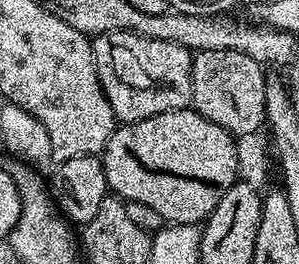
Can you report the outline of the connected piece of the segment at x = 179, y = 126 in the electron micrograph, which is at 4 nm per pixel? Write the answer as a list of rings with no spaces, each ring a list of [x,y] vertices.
[[[174,108],[162,114],[152,114],[149,118],[144,118],[138,122],[126,122],[118,125],[116,129],[114,129],[113,135],[109,137],[108,144],[105,146],[103,161],[105,163],[107,184],[109,185],[110,191],[112,191],[116,197],[122,200],[128,200],[130,203],[142,202],[147,209],[154,210],[159,217],[165,218],[161,220],[169,224],[178,224],[180,226],[199,224],[207,219],[209,215],[213,213],[213,210],[219,202],[223,200],[224,194],[239,178],[237,173],[236,141],[234,135],[230,134],[228,130],[223,129],[218,122],[213,122],[207,116],[203,116],[196,108]]]

